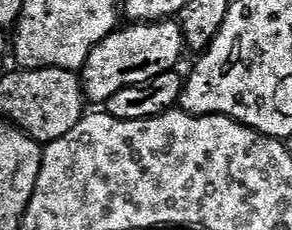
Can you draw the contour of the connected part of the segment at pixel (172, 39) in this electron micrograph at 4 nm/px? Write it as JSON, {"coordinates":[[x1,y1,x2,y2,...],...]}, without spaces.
{"coordinates":[[180,21,138,22,126,27,126,30,114,30,102,42,95,44,95,48,91,48,91,56,87,56,79,71,81,86,90,103,107,104,111,96,115,96,115,92,123,92,123,88,147,84,147,80,155,80,155,76,163,76,163,72,177,70,181,57,187,54]]}

